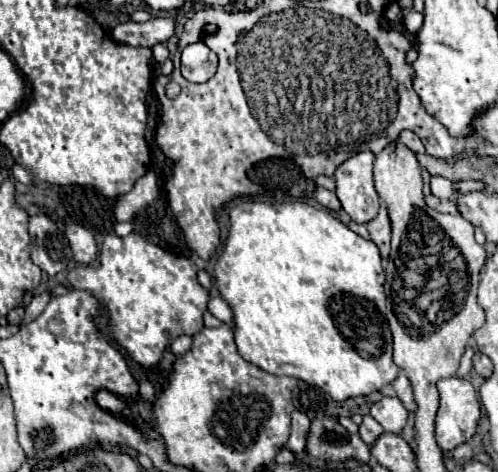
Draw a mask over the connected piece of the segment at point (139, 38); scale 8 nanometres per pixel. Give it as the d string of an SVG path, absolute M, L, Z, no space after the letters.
M156 17L146 23L122 23L120 41L132 47L152 47L156 43L166 43L174 35L174 21L166 17Z

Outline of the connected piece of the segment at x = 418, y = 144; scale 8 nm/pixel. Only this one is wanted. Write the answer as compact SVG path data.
M402 131L400 137L398 137L400 143L404 143L408 149L412 149L414 153L424 153L424 145L422 141L412 133L412 131Z

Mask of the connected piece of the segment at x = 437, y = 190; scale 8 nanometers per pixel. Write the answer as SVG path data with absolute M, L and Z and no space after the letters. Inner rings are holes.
M432 177L430 187L432 187L432 195L438 197L438 199L452 199L454 197L452 181L446 181L442 177Z

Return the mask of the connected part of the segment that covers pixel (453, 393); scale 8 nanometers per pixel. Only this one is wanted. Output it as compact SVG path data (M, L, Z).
M448 377L438 381L440 409L436 415L436 441L442 451L452 451L472 439L480 421L476 389L468 379Z

